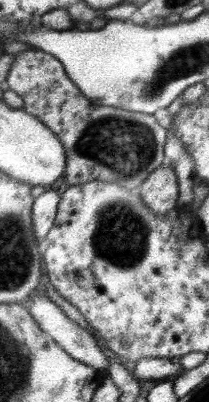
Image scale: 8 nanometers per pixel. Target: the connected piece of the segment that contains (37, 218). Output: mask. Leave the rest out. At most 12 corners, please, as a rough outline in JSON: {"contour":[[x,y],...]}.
{"contour":[[61,189],[33,200],[33,233],[45,241],[55,223]]}

